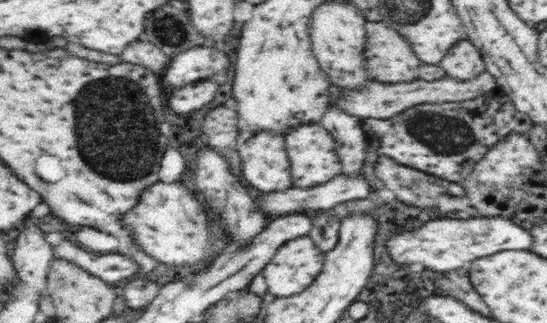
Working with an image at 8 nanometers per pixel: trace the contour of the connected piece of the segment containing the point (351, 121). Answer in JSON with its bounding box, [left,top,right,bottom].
[320,106,366,176]

